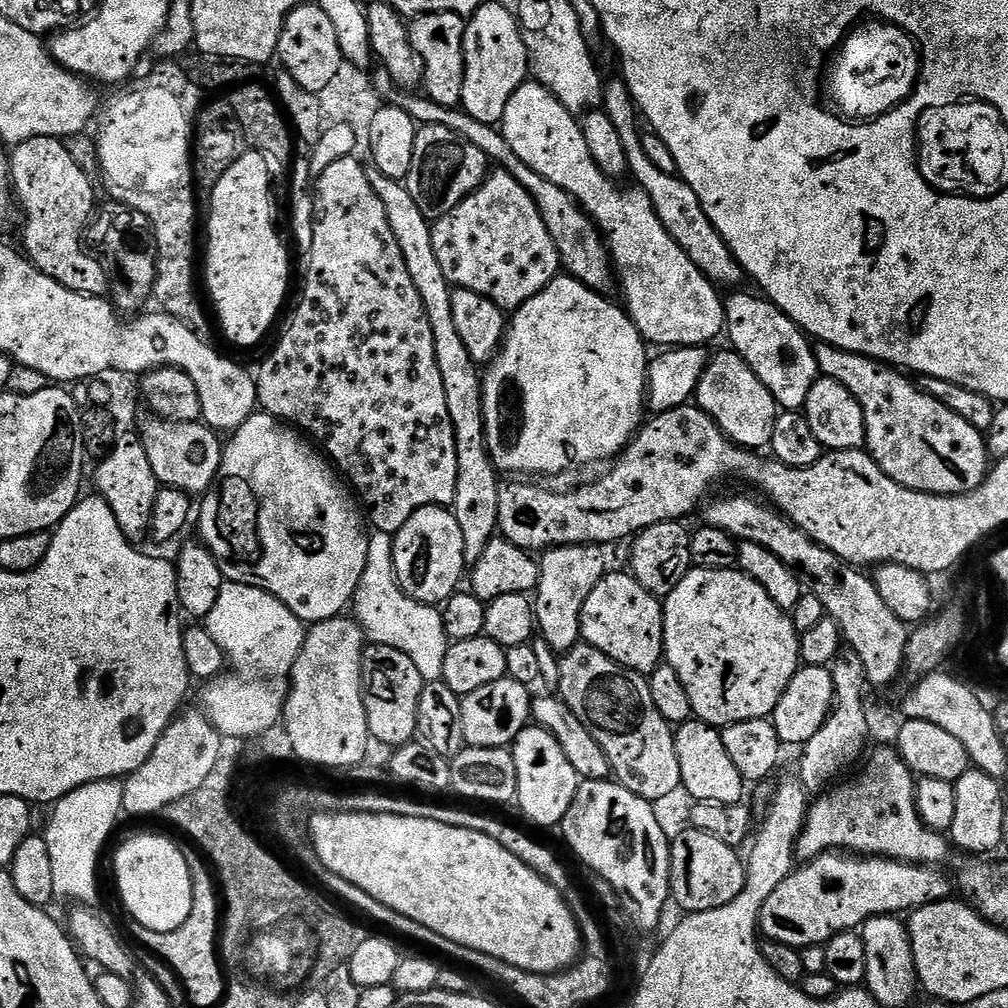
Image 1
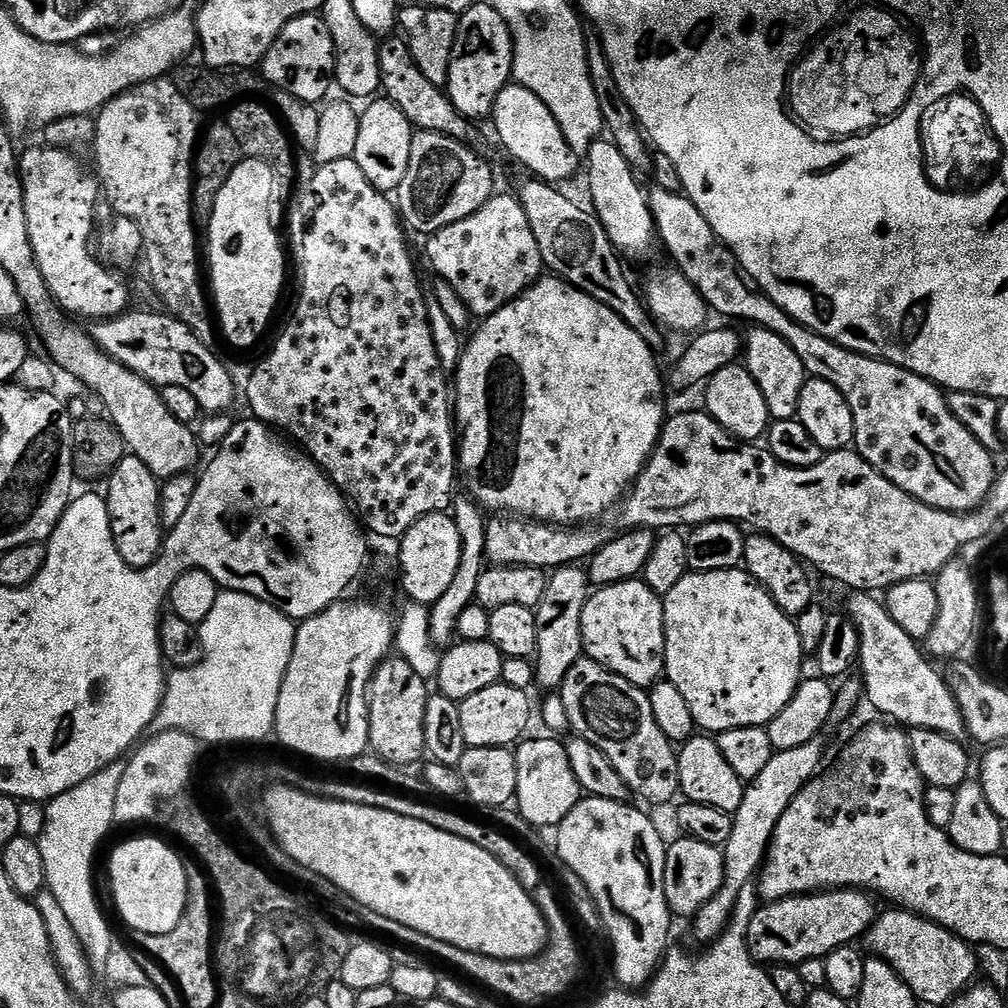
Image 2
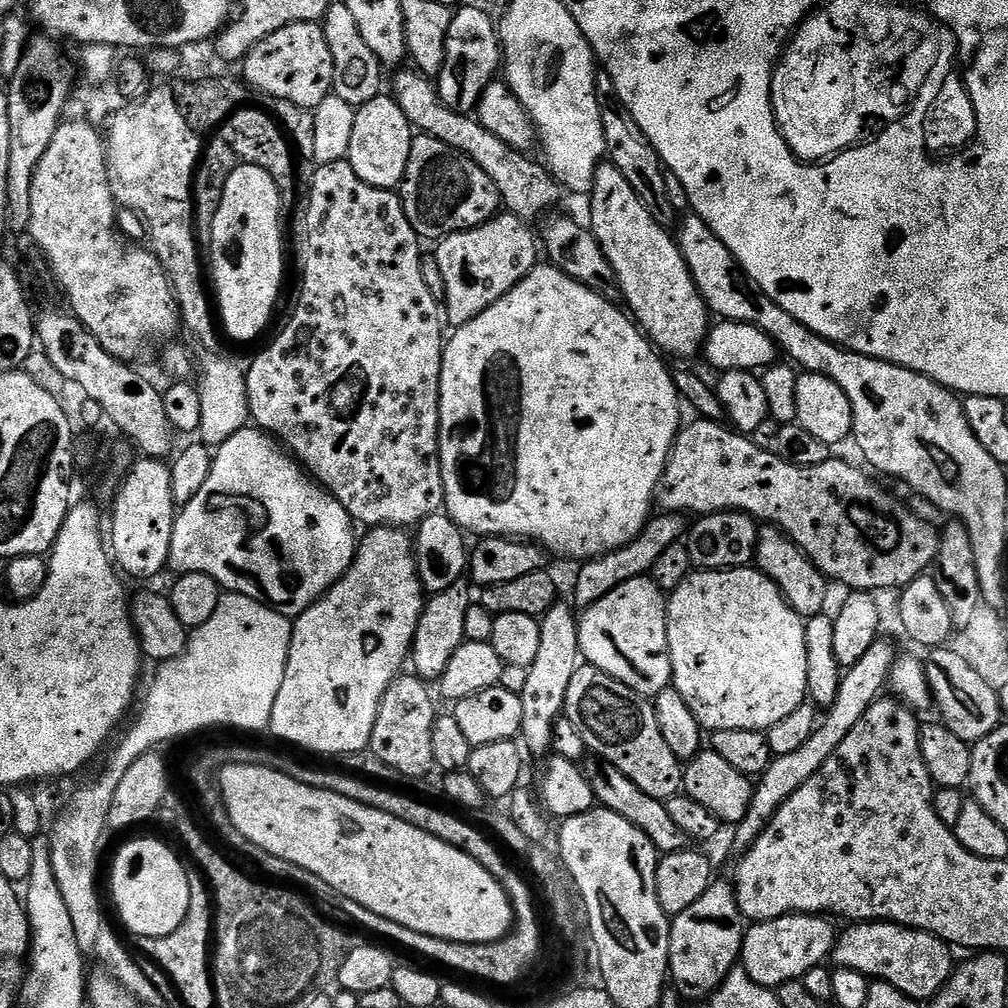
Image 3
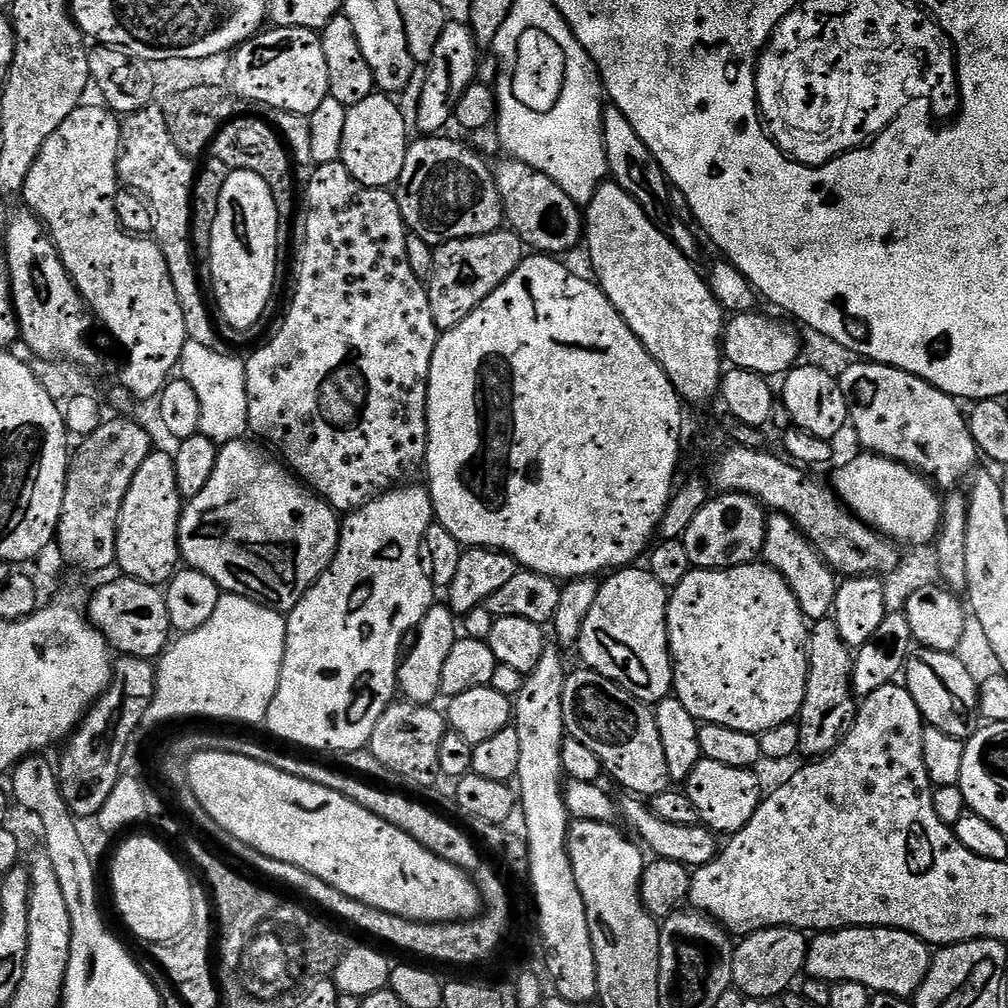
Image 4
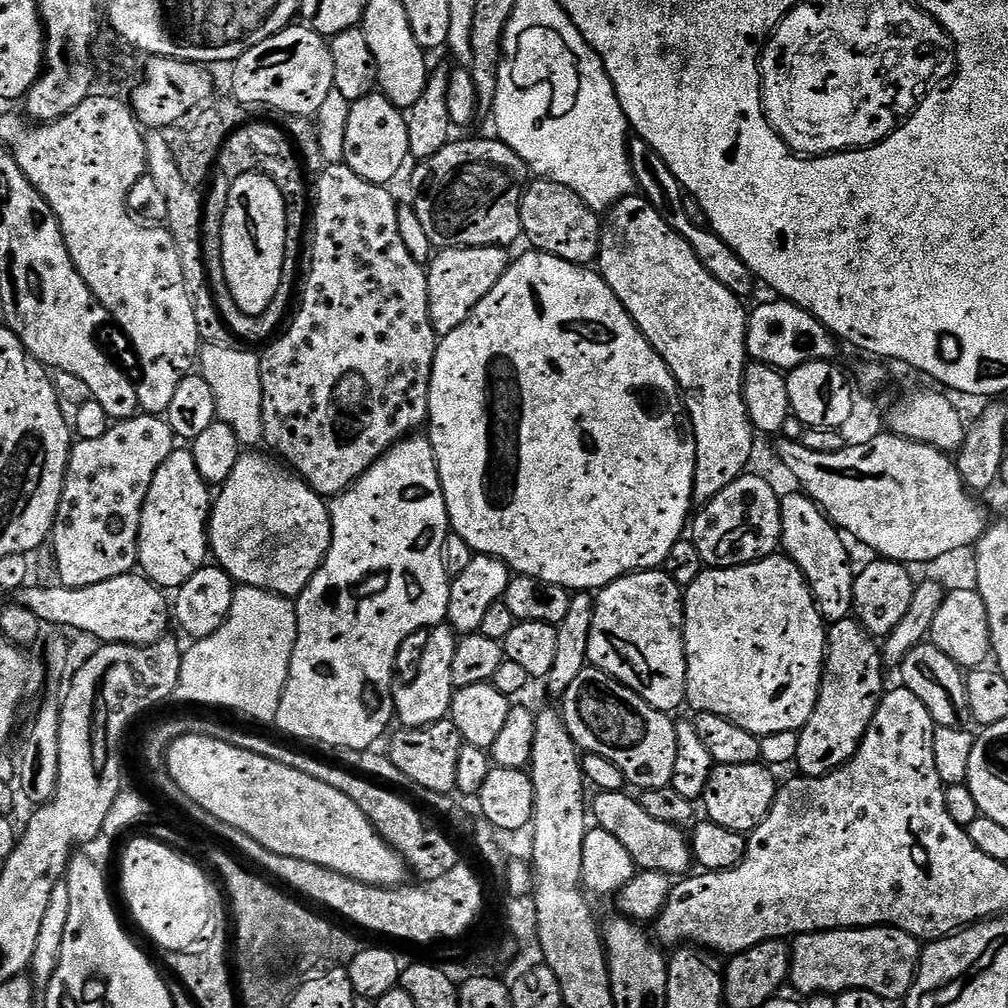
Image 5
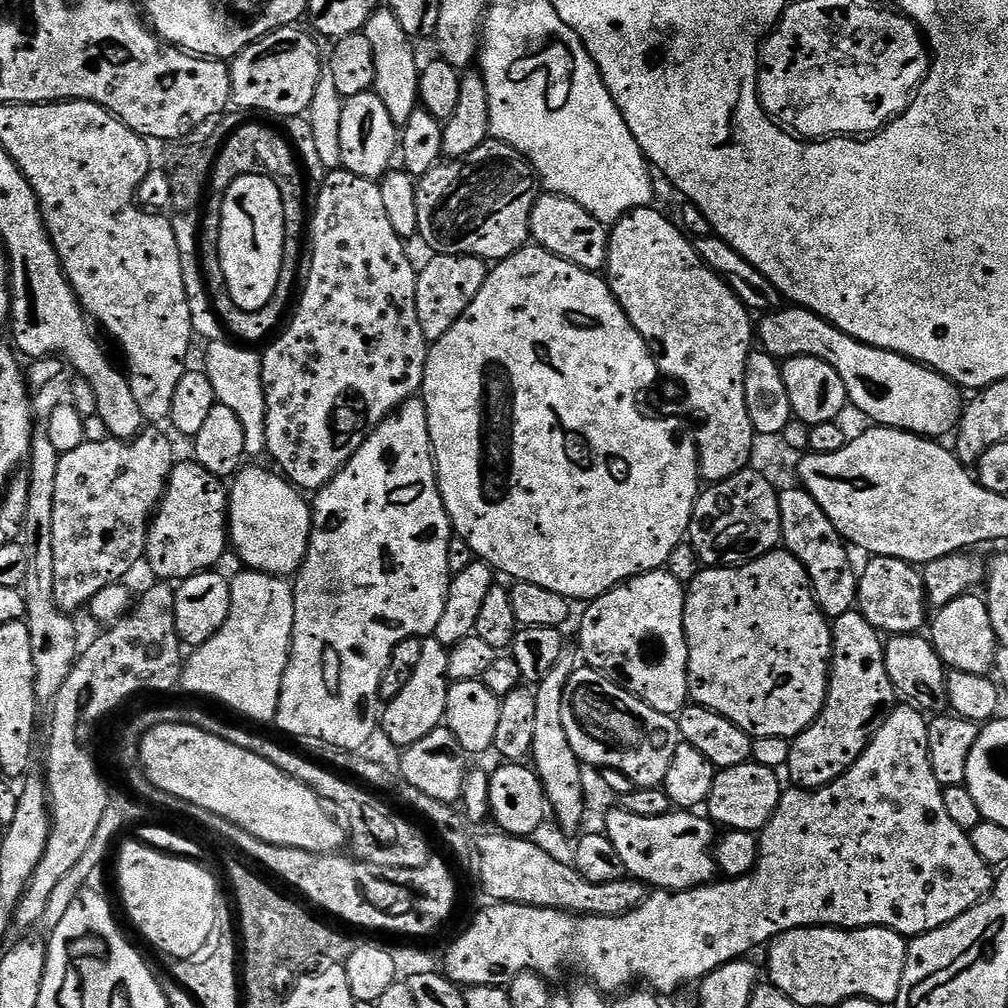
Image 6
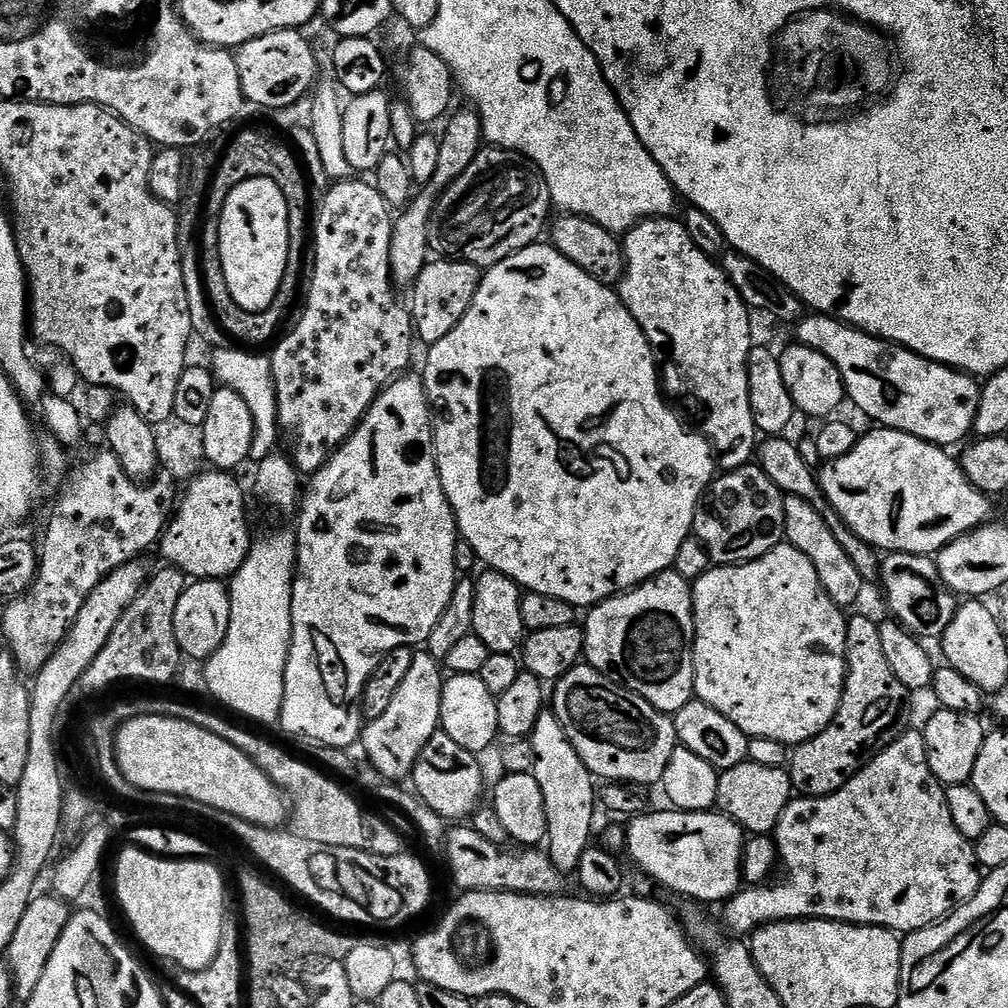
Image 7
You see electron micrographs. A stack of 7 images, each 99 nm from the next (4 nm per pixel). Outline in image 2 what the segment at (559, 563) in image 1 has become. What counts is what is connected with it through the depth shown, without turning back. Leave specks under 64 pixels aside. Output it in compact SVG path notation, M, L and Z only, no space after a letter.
M580 566L557 568L548 577L546 594L542 602L534 609L538 642L534 667L536 684L545 690L556 690L563 685L566 674L582 659L584 643L582 642L582 610L590 595L590 583L587 571Z

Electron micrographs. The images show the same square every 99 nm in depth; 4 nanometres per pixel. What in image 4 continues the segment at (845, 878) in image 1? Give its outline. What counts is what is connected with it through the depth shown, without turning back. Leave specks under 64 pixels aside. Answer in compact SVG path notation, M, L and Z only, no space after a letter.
M767 928L743 937L732 953L732 988L743 996L765 1002L784 996L804 972L809 945L804 936L803 931L795 928Z

